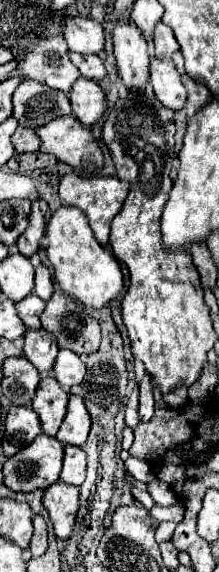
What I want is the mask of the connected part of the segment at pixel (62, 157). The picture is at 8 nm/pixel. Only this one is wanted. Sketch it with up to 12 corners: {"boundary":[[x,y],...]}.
{"boundary":[[76,115],[36,133],[40,151],[88,175],[104,167],[98,141]]}

